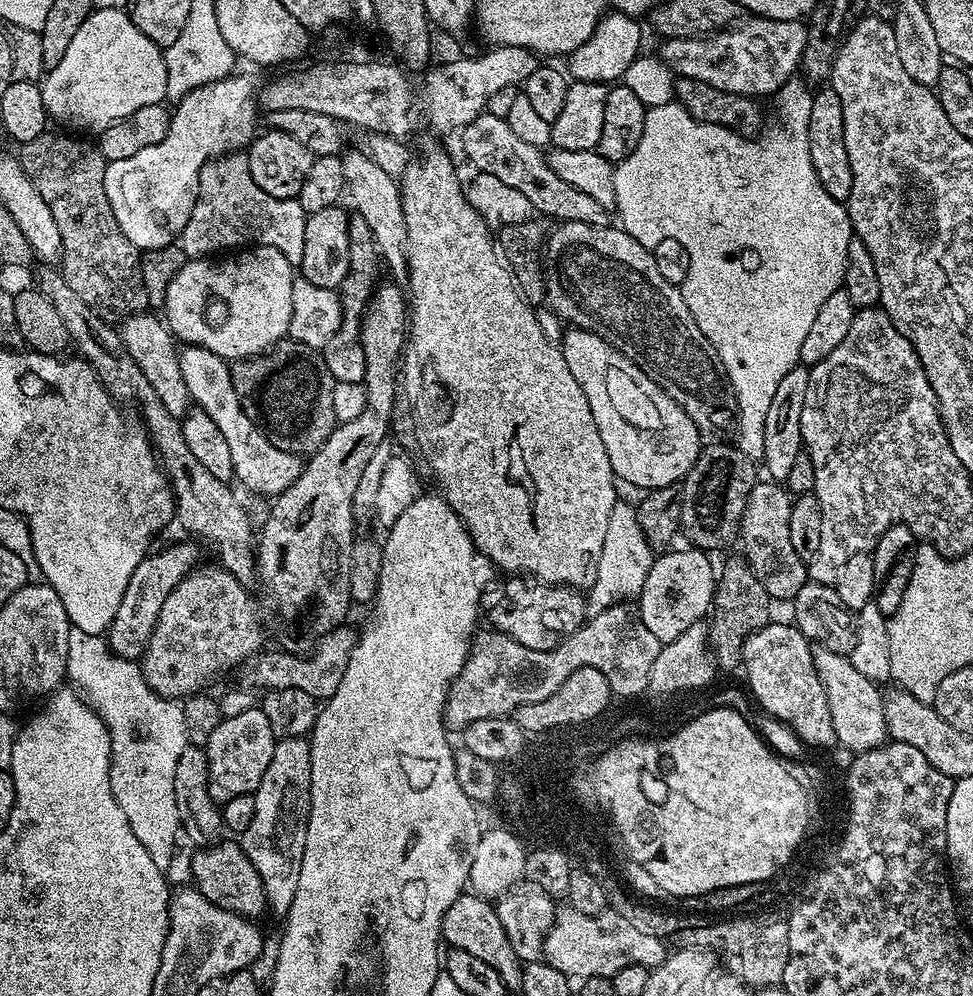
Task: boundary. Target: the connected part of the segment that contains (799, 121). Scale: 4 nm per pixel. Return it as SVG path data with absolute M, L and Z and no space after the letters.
M791 78L785 81L783 85L774 93L774 99L776 99L776 121L761 134L757 140L747 140L744 136L739 136L739 131L733 130L731 127L725 126L723 124L714 123L702 123L700 120L694 119L688 114L686 109L682 107L678 102L668 101L662 106L652 107L645 111L642 138L639 139L638 146L635 147L624 160L619 161L615 168L613 169L613 180L615 182L615 198L616 198L616 212L620 214L619 223L621 227L630 233L632 237L636 238L640 244L648 249L653 249L659 244L660 241L666 238L672 238L680 242L688 254L689 260L689 270L688 276L690 282L684 282L682 285L683 296L686 306L689 307L690 314L694 316L695 322L697 322L698 327L702 330L702 333L710 340L713 344L713 348L716 351L717 358L720 361L720 366L723 375L726 377L727 383L730 385L730 391L733 396L736 397L736 410L738 415L735 417L734 424L736 428L736 439L734 439L734 444L740 449L742 454L749 457L749 459L760 462L764 458L764 427L766 426L766 410L770 410L770 401L774 398L774 390L778 390L778 382L782 382L782 378L786 378L786 374L792 369L797 367L801 363L800 361L800 351L802 350L802 340L805 338L806 334L809 333L810 326L813 325L814 318L817 317L819 307L826 302L826 298L830 297L830 294L834 294L842 288L844 283L844 271L848 265L848 247L850 242L854 239L854 233L852 231L852 223L848 217L848 209L843 203L834 198L830 198L830 194L826 194L826 190L822 190L822 182L818 182L816 177L816 171L812 165L812 159L810 158L810 142L808 141L808 123L810 122L810 110L812 109L812 97L813 93L808 92L809 85L805 83L803 79L797 80L797 78Z

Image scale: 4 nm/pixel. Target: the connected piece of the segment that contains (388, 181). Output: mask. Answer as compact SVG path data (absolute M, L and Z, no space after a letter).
M367 151L343 153L345 185L347 199L352 199L355 215L366 218L366 226L370 226L370 234L376 243L376 251L382 264L394 275L403 277L408 270L404 253L406 224L402 214L400 190L397 181L372 161Z

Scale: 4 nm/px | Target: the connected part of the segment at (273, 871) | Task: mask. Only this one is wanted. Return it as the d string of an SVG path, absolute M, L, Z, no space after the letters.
M286 737L277 739L274 746L274 758L270 758L270 766L266 766L266 774L262 774L262 782L254 793L256 809L253 822L242 835L242 847L246 858L254 866L262 878L264 898L269 909L287 913L290 902L294 902L294 890L298 890L298 874L302 870L302 858L306 850L306 830L310 818L310 766L312 765L312 745L305 737Z

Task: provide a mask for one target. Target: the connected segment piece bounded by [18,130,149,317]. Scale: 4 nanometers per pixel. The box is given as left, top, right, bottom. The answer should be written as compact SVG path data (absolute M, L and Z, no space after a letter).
M45 130L38 138L19 145L18 159L34 190L42 194L42 202L46 202L50 214L54 214L64 247L58 264L66 282L70 282L70 290L75 290L90 310L109 317L119 312L145 311L149 305L140 269L141 257L130 238L122 234L114 210L110 210L104 185L104 156L95 143L87 144L52 131Z

